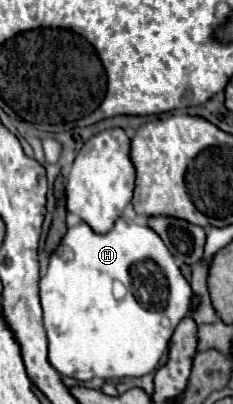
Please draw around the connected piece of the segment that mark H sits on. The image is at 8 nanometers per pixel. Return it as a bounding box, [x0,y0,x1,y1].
[39,218,191,382]

